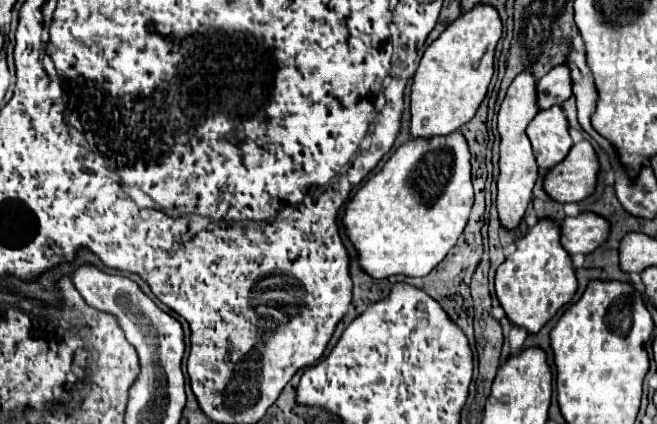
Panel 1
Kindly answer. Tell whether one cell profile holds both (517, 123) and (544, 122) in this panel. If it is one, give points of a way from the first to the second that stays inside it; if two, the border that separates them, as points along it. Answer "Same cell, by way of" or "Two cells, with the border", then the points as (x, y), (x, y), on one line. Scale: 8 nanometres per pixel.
Two cells, with the border (540, 110), (526, 130), (540, 170)

